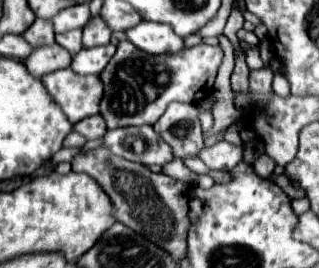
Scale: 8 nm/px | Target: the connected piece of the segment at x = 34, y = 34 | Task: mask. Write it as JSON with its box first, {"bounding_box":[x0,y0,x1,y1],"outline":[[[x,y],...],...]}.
{"bounding_box":[22,19,54,47],"outline":[[[36,19],[36,21],[22,33],[22,37],[24,37],[32,47],[40,47],[40,45],[54,43],[52,23],[46,21],[46,19]]]}

